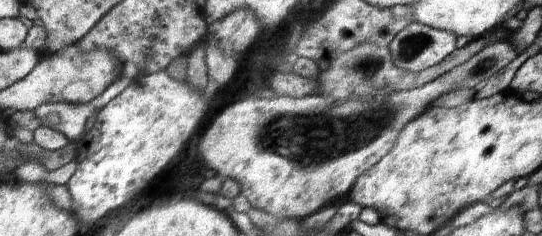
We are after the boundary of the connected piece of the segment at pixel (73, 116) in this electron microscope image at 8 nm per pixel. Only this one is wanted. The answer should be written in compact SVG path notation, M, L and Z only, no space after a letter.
M122 78L114 80L106 90L94 98L88 104L70 104L70 102L54 102L38 106L34 110L40 118L40 122L48 128L55 128L66 134L71 141L80 142L86 137L88 120L94 116L94 112L102 110L112 98L116 98L120 92L129 86L135 78Z

